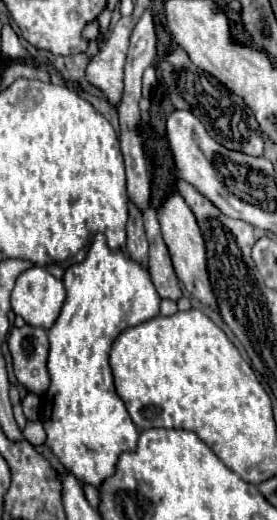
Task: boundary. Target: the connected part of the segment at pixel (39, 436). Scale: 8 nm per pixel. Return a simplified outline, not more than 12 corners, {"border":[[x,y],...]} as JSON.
{"border":[[39,420],[29,422],[23,430],[31,444],[45,442],[45,430]]}

